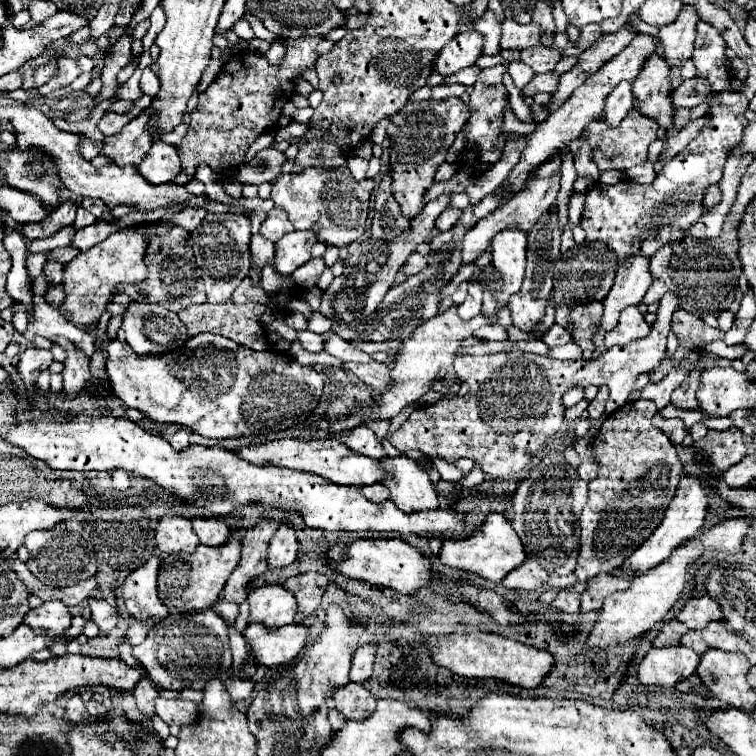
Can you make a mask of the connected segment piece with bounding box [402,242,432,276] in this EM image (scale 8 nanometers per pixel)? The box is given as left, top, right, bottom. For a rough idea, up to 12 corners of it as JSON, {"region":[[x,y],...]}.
{"region":[[420,244],[404,264],[404,272],[418,274],[428,266],[430,244]]}

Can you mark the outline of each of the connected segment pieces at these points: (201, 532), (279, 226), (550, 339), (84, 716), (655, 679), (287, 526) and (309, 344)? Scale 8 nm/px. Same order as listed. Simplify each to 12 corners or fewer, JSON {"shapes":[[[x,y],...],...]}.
{"shapes":[[[192,518],[202,544],[220,546],[228,526],[218,518]],[[272,208],[260,234],[276,242],[292,232],[286,212]],[[554,324],[542,338],[548,348],[568,344],[570,332]],[[78,692],[66,700],[66,718],[70,722],[86,722],[88,710]],[[650,648],[638,680],[674,686],[700,656],[692,648]],[[284,522],[268,546],[270,570],[292,564],[296,528]],[[310,330],[298,332],[298,342],[308,352],[322,352],[324,342]]]}

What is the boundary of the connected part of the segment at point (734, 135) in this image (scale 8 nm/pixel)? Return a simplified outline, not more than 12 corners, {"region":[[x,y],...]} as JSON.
{"region":[[696,26],[710,124],[652,184],[594,184],[580,226],[622,262],[682,240],[748,126],[726,42]]}

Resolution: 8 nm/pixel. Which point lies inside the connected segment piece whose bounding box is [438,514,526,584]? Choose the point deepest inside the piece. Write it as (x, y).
(493, 550)

